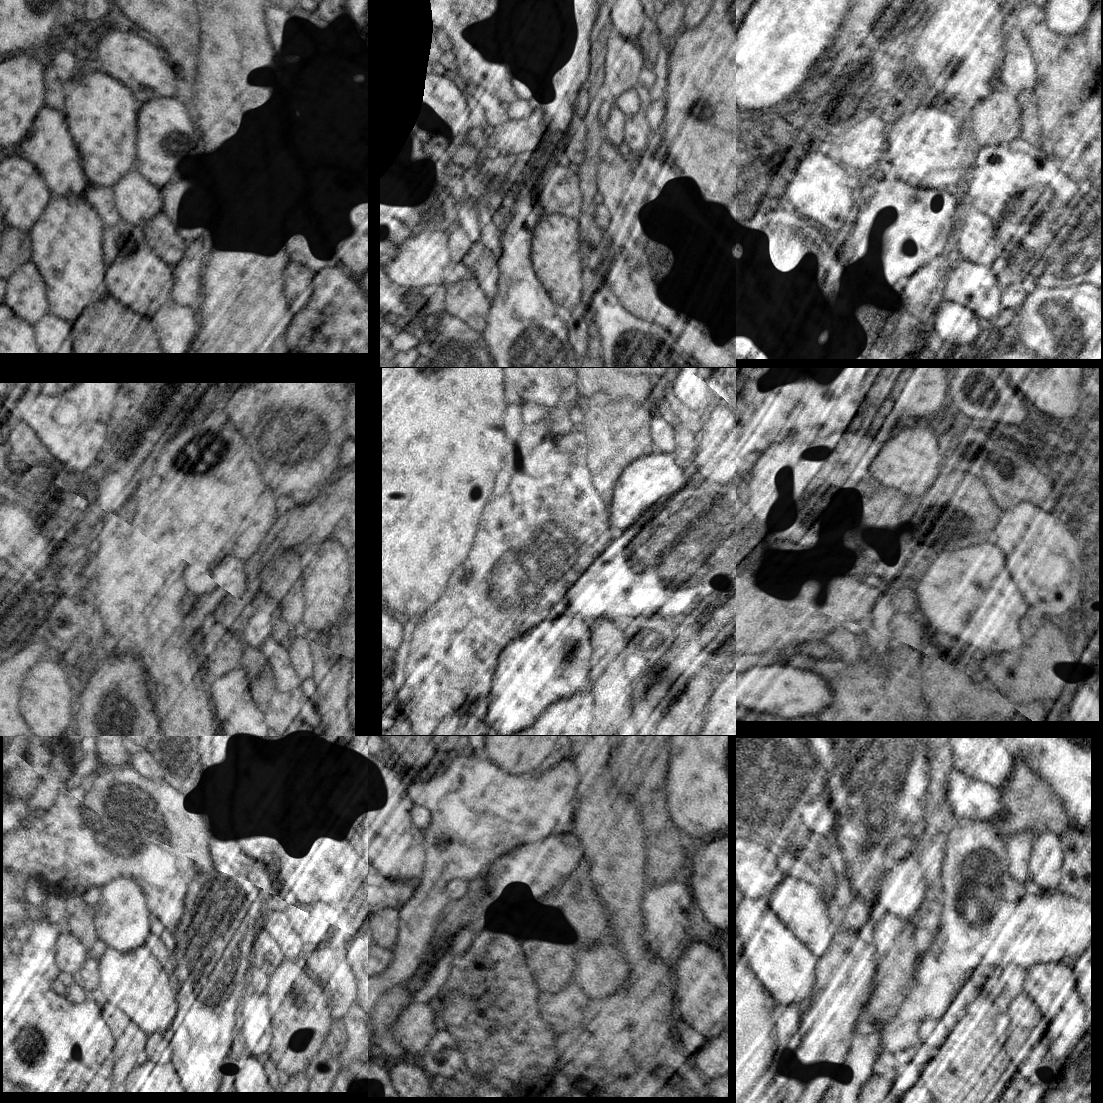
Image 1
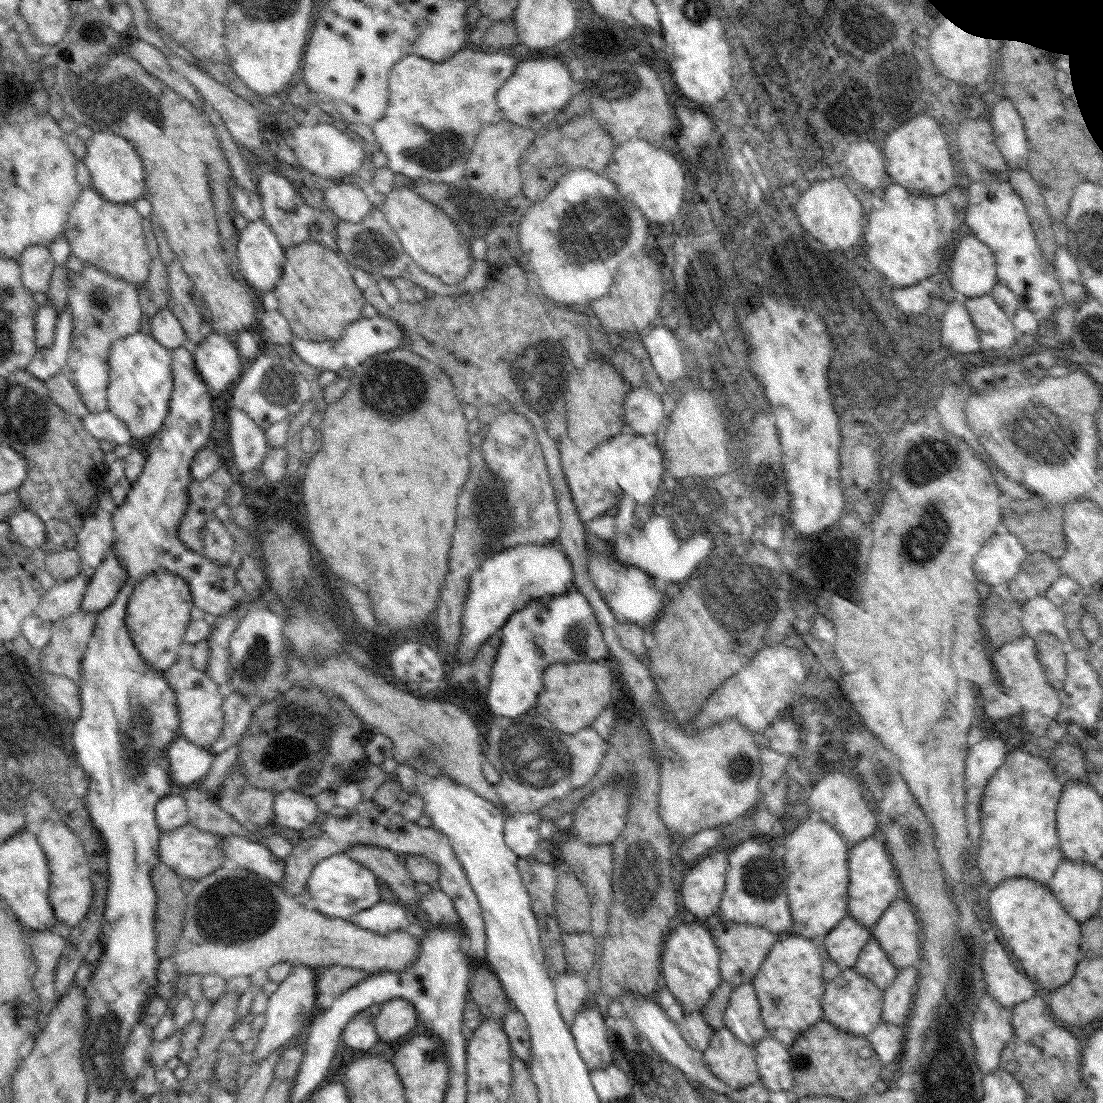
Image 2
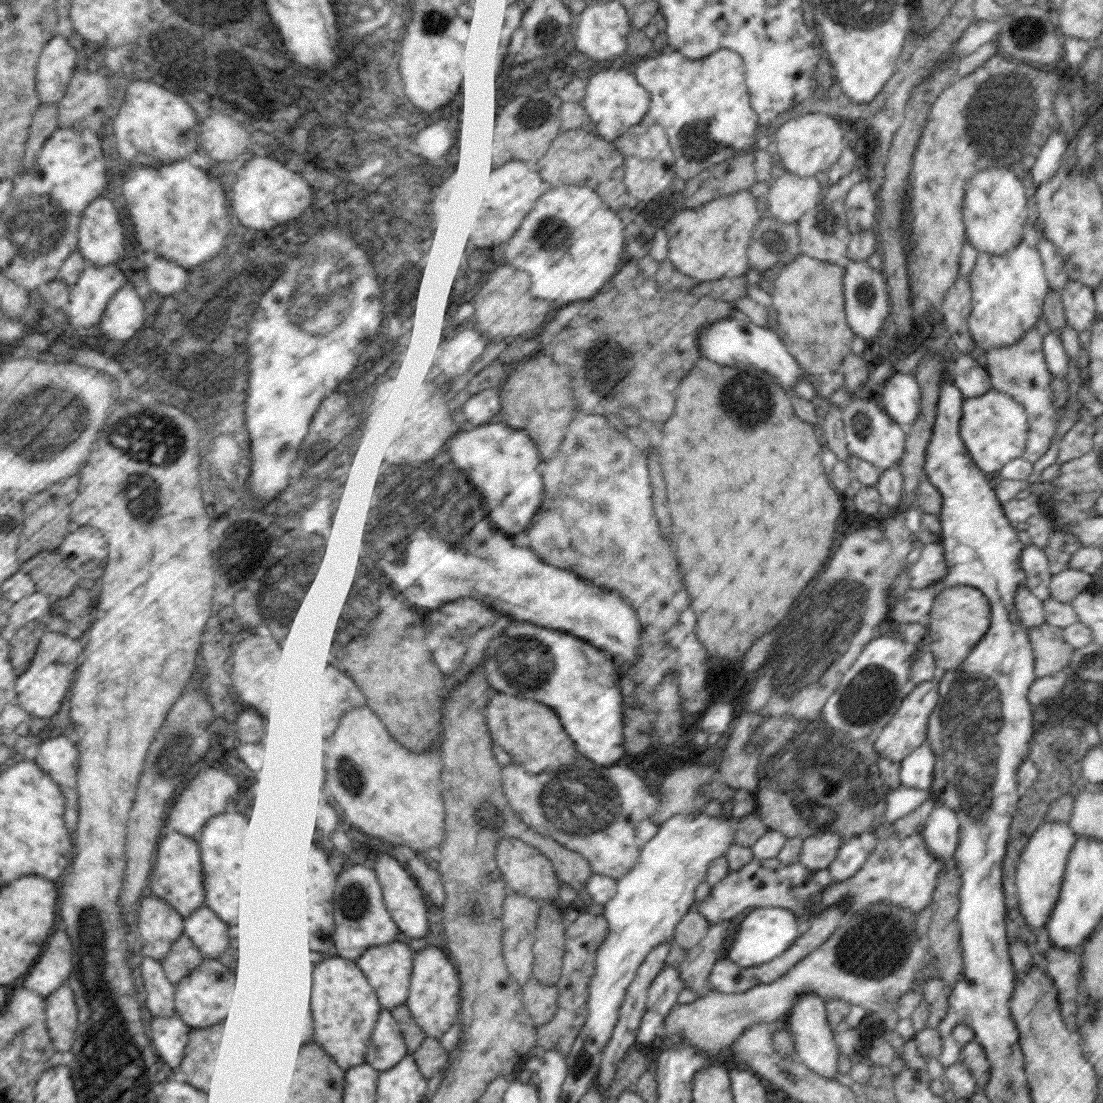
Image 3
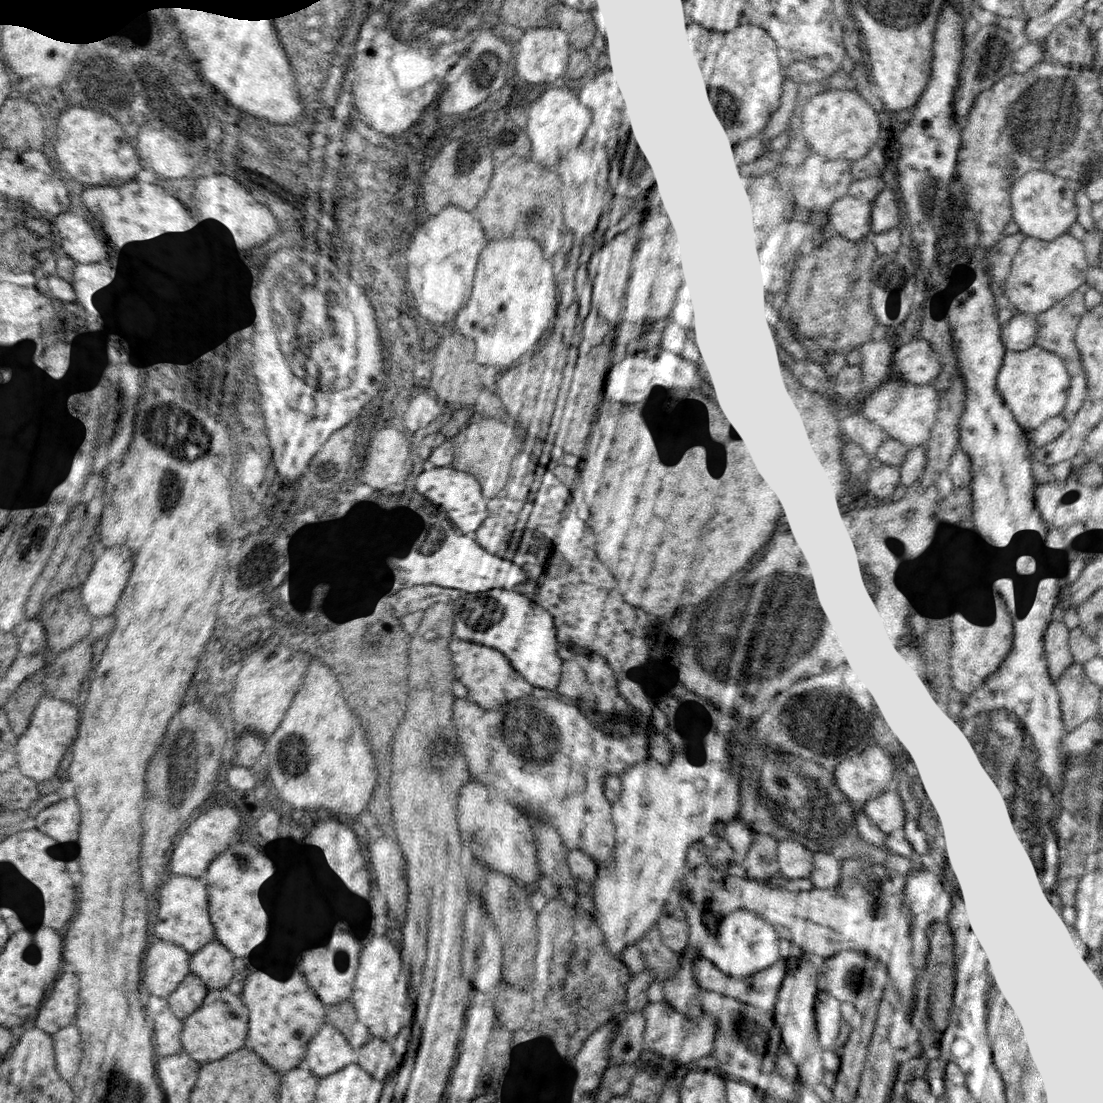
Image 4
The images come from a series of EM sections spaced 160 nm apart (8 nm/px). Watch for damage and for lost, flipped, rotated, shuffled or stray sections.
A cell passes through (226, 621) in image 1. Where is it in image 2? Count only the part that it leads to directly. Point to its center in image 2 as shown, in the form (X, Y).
(1038, 571)

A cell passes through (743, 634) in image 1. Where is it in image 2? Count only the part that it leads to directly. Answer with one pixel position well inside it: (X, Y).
(431, 242)

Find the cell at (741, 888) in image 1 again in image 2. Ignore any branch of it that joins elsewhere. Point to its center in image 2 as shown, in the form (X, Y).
(0, 818)

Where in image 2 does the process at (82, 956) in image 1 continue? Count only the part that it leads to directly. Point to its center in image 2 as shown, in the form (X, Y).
(35, 266)

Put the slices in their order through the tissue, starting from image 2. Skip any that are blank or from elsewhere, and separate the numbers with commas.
2, 3, 4, 1

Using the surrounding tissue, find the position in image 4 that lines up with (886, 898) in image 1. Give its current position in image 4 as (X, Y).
(948, 919)

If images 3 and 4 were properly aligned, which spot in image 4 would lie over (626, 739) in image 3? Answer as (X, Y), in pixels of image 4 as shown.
(568, 670)

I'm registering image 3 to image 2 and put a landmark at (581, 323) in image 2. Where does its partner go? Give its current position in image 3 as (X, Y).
(562, 318)

